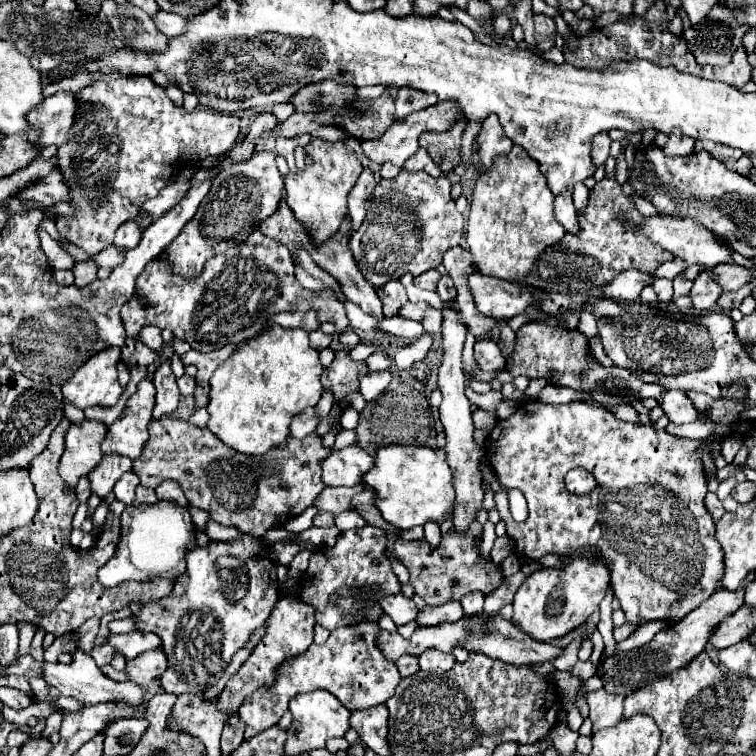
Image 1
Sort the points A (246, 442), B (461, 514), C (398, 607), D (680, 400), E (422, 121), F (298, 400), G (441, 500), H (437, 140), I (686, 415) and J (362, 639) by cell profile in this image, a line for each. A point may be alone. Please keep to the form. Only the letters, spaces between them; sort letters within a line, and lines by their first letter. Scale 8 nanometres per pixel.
A F
B
C
D I
E
G
H
J

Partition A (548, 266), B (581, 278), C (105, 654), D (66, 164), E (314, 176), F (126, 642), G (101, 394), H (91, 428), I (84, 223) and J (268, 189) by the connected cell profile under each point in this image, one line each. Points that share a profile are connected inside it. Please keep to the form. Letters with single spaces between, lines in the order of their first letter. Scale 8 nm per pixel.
A B
C
D I
E
F
G
H
J

